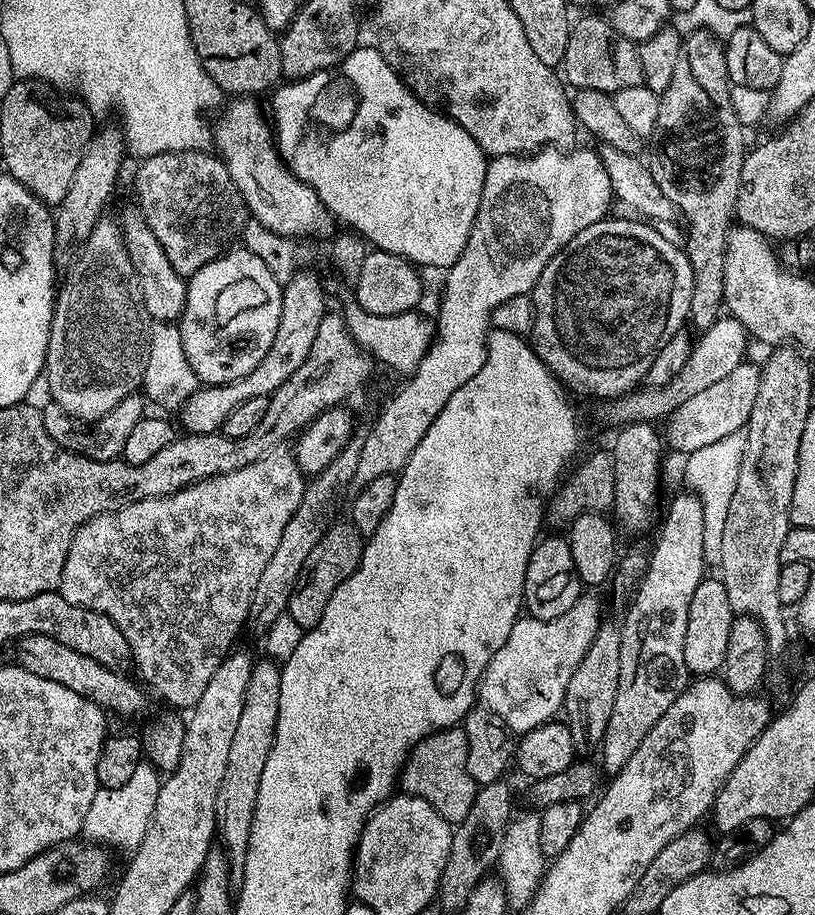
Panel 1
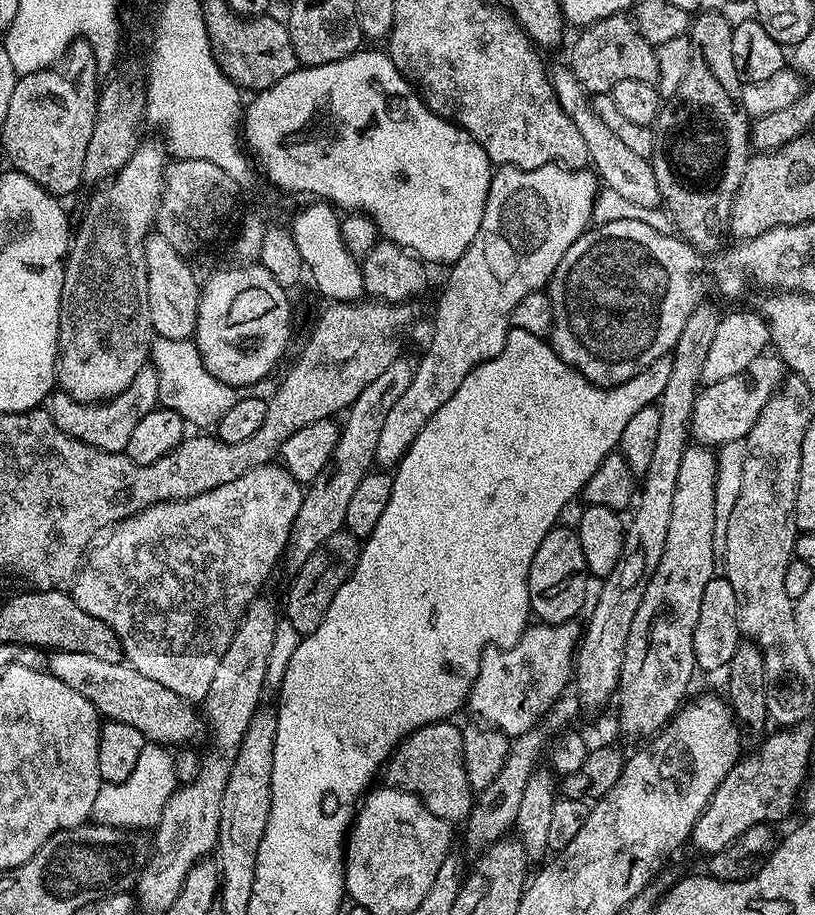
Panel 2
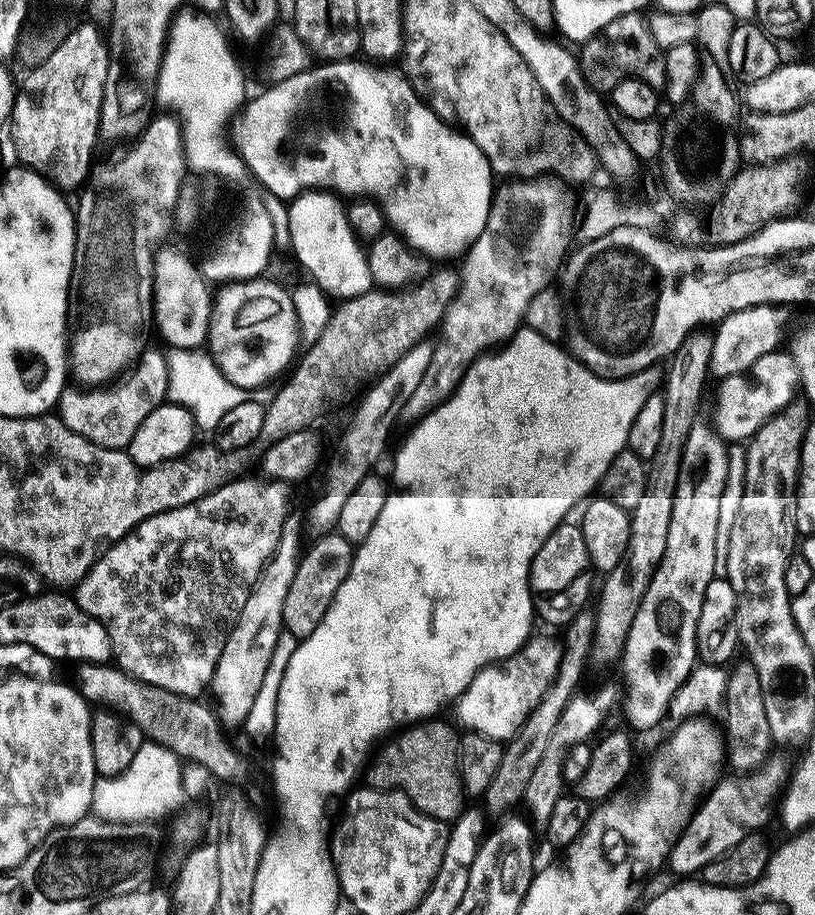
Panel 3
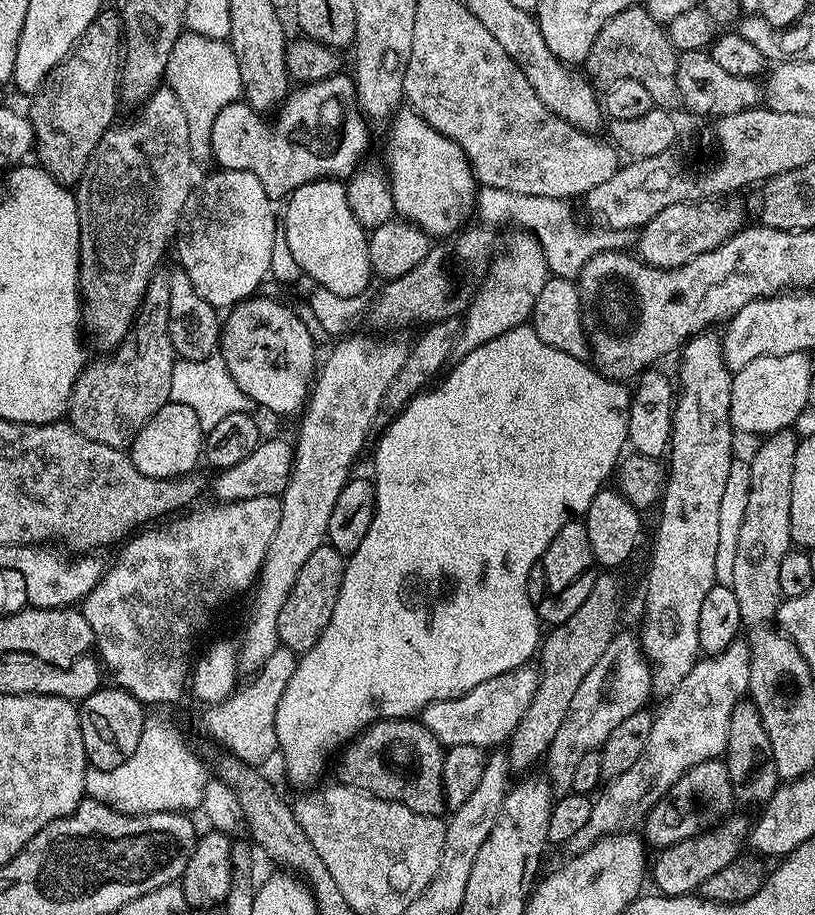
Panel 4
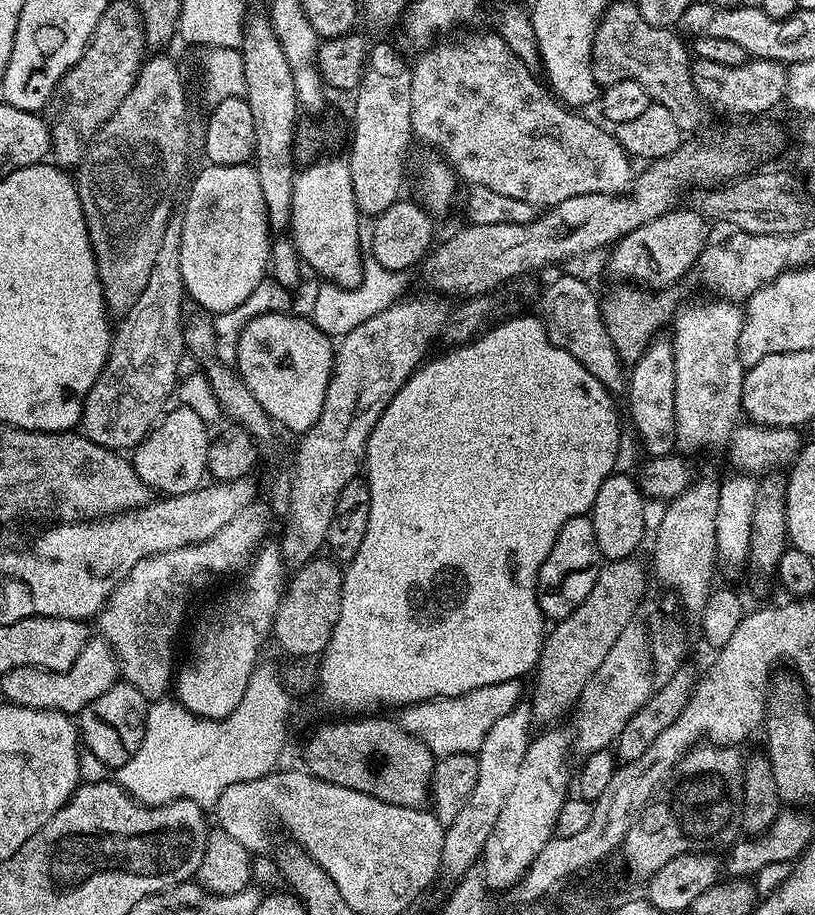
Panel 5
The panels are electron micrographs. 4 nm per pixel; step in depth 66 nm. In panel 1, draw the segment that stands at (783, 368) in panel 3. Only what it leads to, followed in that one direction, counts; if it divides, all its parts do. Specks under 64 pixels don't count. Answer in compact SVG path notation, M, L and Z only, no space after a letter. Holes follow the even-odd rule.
M745 362L726 374L726 378L708 389L694 394L694 398L682 402L678 410L672 413L668 424L666 438L669 447L677 448L681 454L694 450L702 450L702 446L710 446L710 442L718 442L718 438L726 438L726 434L741 431L747 425L750 414L754 410L754 402L758 398L758 386L762 368L759 363Z

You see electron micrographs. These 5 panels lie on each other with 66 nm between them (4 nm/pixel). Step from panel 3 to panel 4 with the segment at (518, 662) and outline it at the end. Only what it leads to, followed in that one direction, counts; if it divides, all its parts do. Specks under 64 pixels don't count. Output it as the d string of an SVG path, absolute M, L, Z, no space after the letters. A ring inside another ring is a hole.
M535 667L515 668L474 686L474 690L458 698L436 700L433 704L427 704L423 712L419 713L418 719L445 749L478 746L492 750L503 745L511 737L518 722L522 722L522 714L526 714L530 702L534 702L534 690L538 690L539 681L540 674Z

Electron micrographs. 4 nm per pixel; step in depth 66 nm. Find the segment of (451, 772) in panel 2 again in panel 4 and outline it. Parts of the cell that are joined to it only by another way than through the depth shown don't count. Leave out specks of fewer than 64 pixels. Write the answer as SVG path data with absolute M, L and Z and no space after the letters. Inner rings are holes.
M405 718L402 720L377 720L369 728L360 733L355 740L349 740L346 747L339 753L339 783L349 784L352 788L363 788L365 792L383 800L393 800L418 814L443 817L446 812L444 787L442 786L442 766L444 765L443 744L426 730L419 719Z

